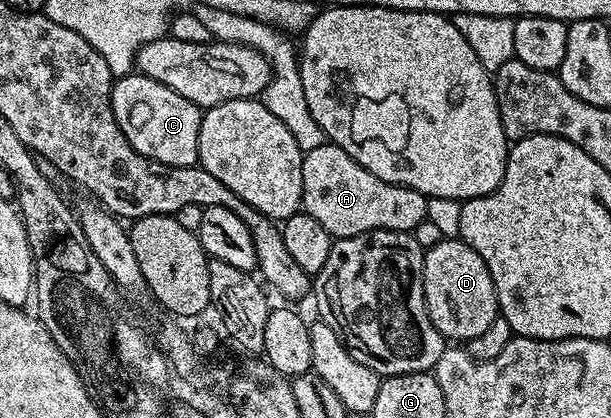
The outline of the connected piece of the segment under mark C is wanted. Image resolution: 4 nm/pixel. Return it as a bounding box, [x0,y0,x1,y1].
[111,72,203,166]

